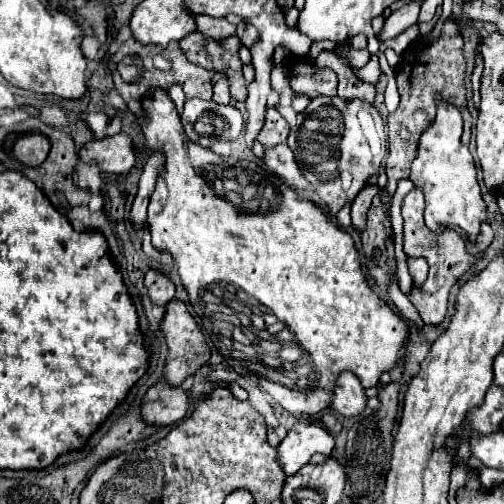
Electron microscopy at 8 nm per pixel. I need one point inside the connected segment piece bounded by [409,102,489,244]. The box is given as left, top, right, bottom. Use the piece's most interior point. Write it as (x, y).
(444, 169)

